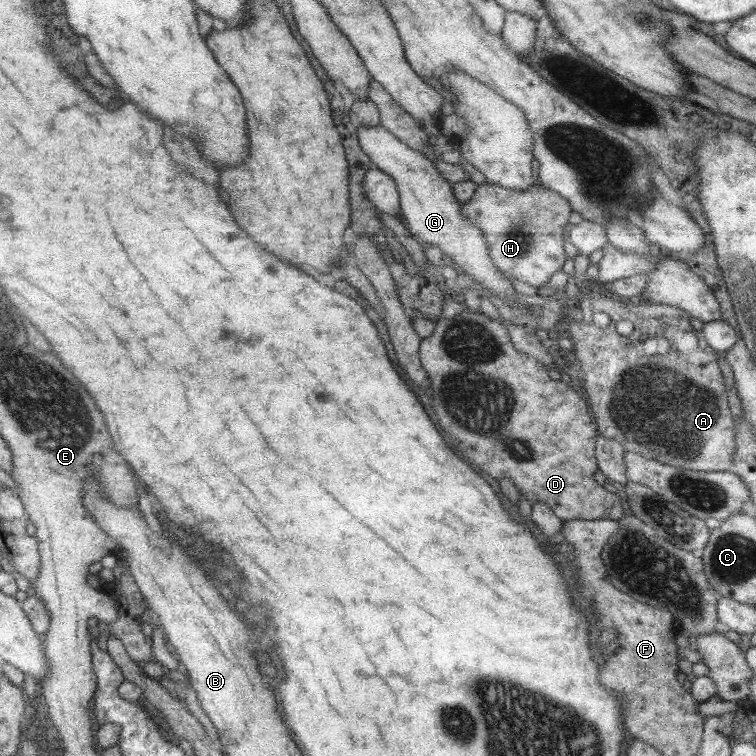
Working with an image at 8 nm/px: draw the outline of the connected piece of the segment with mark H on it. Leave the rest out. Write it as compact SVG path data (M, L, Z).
M491 183L476 185L469 200L460 203L460 213L470 220L484 236L491 262L504 274L543 289L545 282L561 270L565 262L563 227L572 208L569 202L543 185L531 185L523 190L509 190Z

